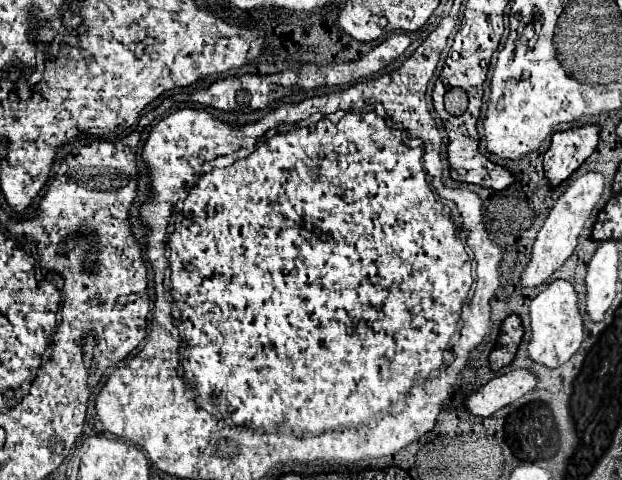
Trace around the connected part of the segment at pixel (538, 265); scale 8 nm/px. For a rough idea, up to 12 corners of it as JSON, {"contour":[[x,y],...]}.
{"contour":[[586,173],[556,201],[520,275],[542,285],[576,249],[604,189]]}

